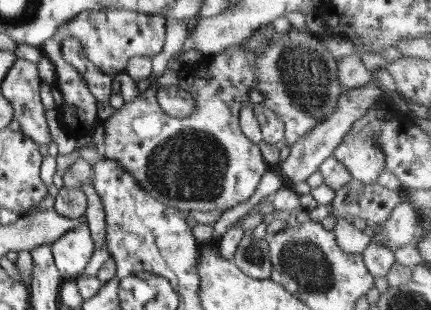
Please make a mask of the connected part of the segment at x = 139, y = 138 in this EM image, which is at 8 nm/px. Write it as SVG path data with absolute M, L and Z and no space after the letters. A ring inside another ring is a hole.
M271 39L266 42L262 47L259 47L257 50L248 50L248 48L243 47L247 43L245 40L240 45L235 45L234 47L227 47L222 53L216 55L206 55L203 56L200 62L190 64L190 66L185 66L179 68L178 70L165 71L159 78L156 78L156 82L151 84L150 87L138 96L136 101L126 103L122 106L120 110L117 110L113 115L105 121L104 124L104 143L106 149L104 149L104 157L110 160L118 161L118 166L122 167L123 170L132 174L134 180L138 182L142 190L145 190L150 194L154 199L161 201L164 205L174 207L179 210L190 211L192 209L196 211L225 211L230 209L239 203L244 203L248 201L250 197L254 196L258 185L260 184L260 179L264 176L266 169L269 168L262 158L262 153L259 145L254 145L250 139L247 139L242 133L241 128L239 127L239 117L241 107L249 103L248 91L250 89L257 88L257 77L255 77L255 59L257 55L266 47L271 44ZM168 85L178 85L182 89L189 92L190 97L194 98L196 101L196 110L192 114L188 115L186 118L176 118L170 117L166 114L158 105L157 93L160 87L168 87Z

